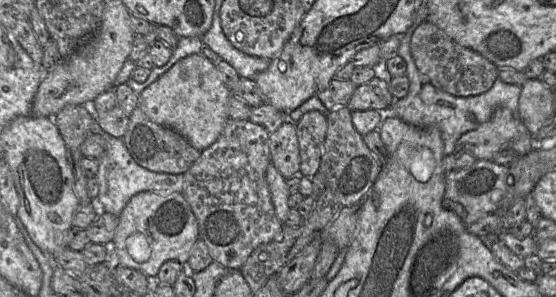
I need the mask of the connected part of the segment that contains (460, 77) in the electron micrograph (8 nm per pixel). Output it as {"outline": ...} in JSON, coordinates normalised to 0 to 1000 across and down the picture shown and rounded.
{"outline":[[[763,71],[745,101],[737,172],[754,242],[784,300],[824,327],[856,323],[876,310],[896,266],[897,232],[860,175],[833,158],[784,84]]]}

